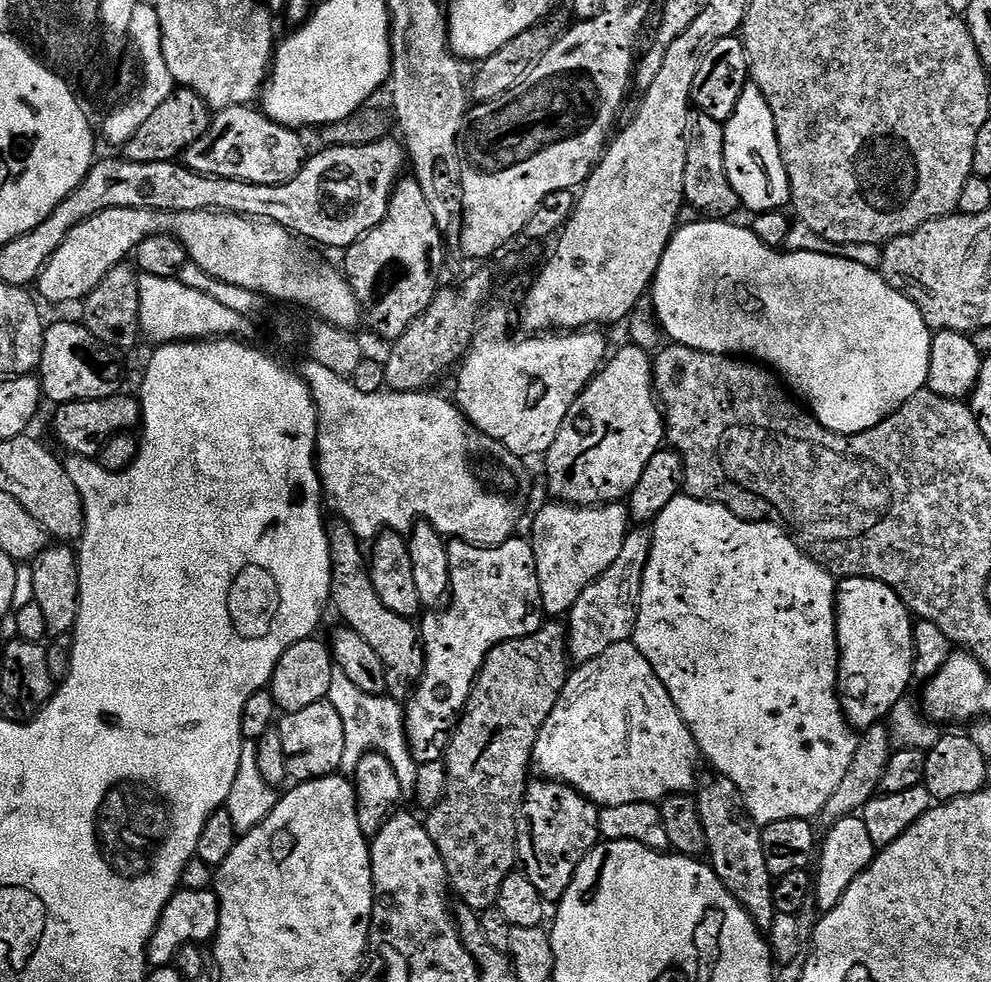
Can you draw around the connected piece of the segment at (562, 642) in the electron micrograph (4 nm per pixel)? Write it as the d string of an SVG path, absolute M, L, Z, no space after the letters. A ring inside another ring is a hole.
M545 622L540 625L540 628L534 634L523 636L517 640L507 640L498 646L494 646L494 650L488 652L488 656L484 660L479 674L476 675L476 684L472 687L472 693L468 699L468 706L464 709L460 719L456 721L456 727L453 728L452 735L448 741L448 750L446 753L448 785L446 786L446 794L442 798L442 802L438 802L438 806L431 808L426 816L426 827L430 838L434 838L434 846L438 846L438 854L442 854L442 862L448 871L451 891L455 893L455 895L457 892L463 904L479 914L487 911L488 908L495 908L498 902L498 890L502 886L502 882L506 882L506 878L517 867L516 824L520 821L520 807L524 801L524 792L530 783L528 768L530 772L530 769L533 767L532 751L536 745L536 734L542 730L546 718L550 718L550 714L554 710L554 706L558 702L558 698L562 694L562 690L566 686L570 675L568 633L561 625L559 628L556 624L559 623Z

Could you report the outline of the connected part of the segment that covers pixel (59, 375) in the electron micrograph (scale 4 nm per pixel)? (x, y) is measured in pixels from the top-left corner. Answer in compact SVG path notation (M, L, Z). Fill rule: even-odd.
M60 320L57 324L49 323L44 330L42 362L38 369L43 399L53 400L53 405L63 406L79 400L101 400L117 395L121 391L120 379L123 378L124 372L112 356L115 355L105 344L98 342L98 338L94 338L94 334L90 334L90 330L86 330L83 323L71 324L68 320Z

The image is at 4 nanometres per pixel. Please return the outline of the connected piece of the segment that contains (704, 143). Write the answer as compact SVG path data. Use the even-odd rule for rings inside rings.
M689 111L686 122L686 178L684 179L684 198L687 207L704 218L732 218L742 205L730 178L726 174L726 142L724 124L710 118L710 114Z

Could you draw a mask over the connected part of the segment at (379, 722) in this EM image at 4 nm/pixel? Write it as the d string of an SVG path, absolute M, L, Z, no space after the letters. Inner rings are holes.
M337 668L332 671L327 703L334 706L334 710L338 712L345 735L345 749L339 773L347 776L355 775L357 764L361 758L366 753L378 752L390 762L404 795L413 795L419 764L410 754L409 742L406 738L405 707L387 694L383 696L370 695L359 690L358 686L355 686L354 682L350 681L350 678Z

